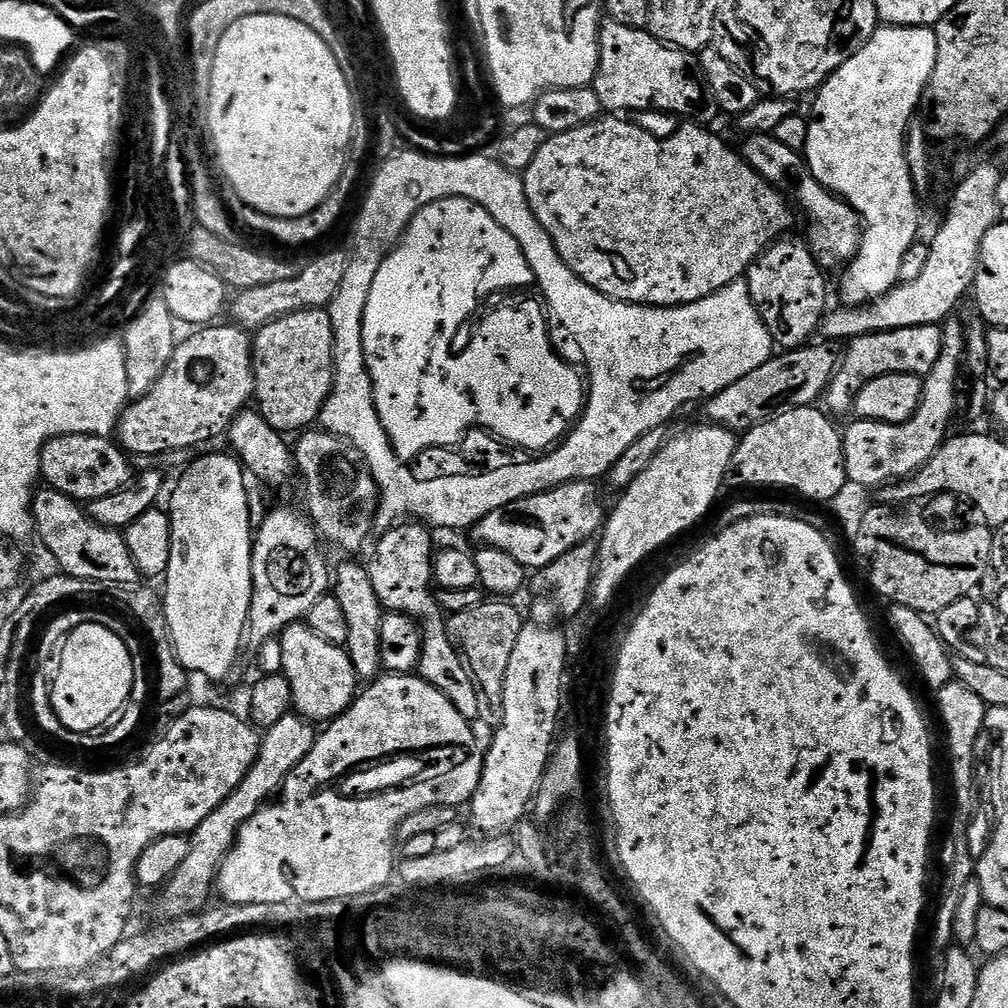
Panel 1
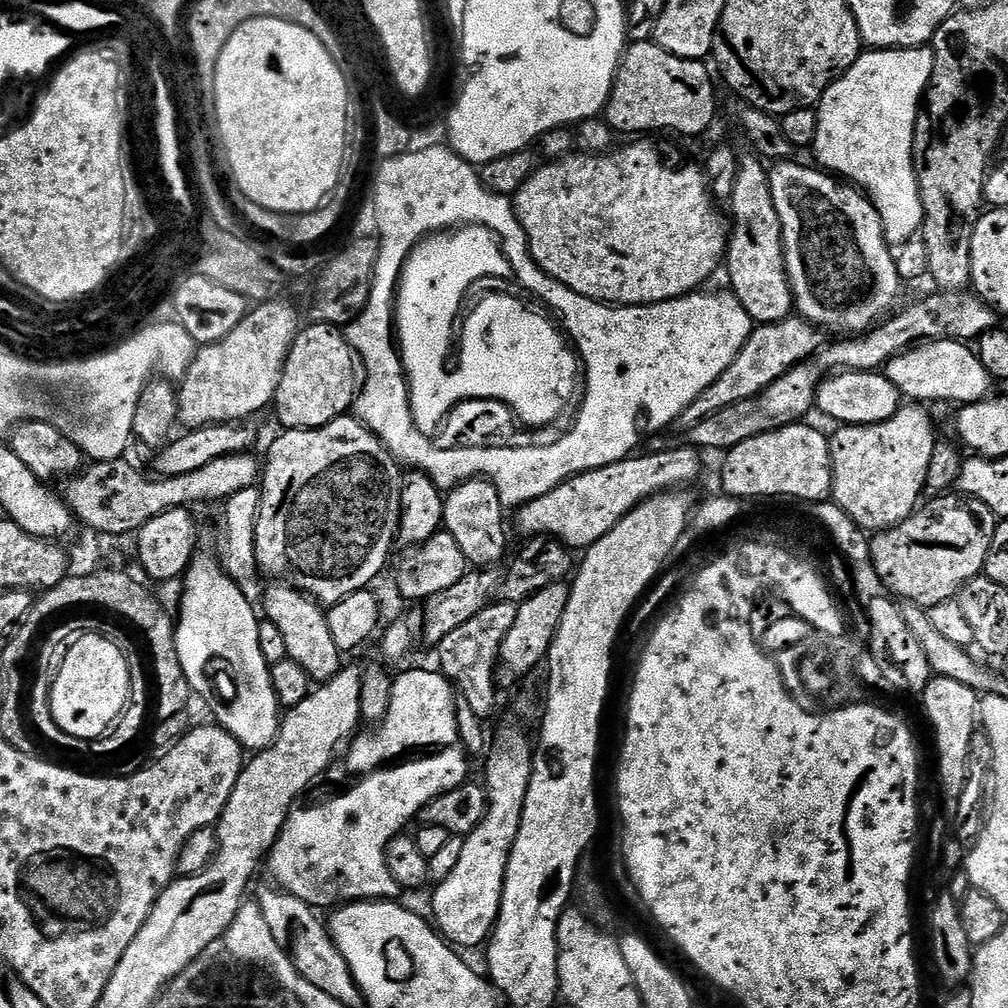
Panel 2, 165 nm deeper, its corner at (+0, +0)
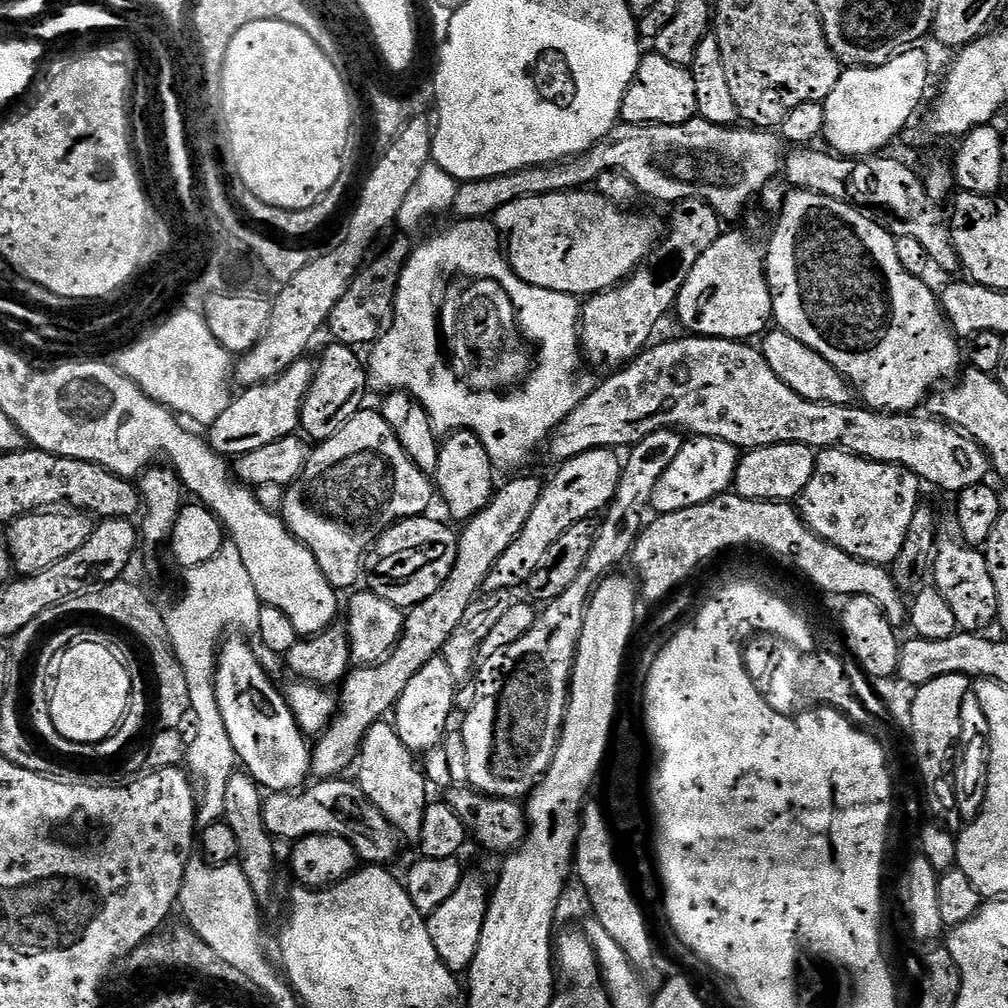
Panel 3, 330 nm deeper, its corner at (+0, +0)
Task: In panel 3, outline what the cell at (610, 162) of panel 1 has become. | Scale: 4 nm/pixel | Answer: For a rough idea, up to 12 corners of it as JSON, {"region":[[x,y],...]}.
{"region":[[595,190],[506,202],[494,223],[530,286],[607,292],[662,231]]}

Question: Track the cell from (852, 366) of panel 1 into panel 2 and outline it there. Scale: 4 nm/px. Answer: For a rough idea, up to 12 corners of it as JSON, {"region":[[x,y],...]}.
{"region":[[926,340],[884,365],[912,402],[976,404],[992,376],[967,343]]}

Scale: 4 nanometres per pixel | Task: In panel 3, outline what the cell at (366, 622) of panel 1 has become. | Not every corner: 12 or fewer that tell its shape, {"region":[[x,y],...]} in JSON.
{"region":[[395,723],[366,730],[354,779],[401,837],[430,803]]}

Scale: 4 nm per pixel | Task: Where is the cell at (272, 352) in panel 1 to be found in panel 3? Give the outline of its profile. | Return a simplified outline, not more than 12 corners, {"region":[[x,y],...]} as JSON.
{"region":[[330,344],[300,411],[312,442],[338,434],[370,388],[357,349]]}

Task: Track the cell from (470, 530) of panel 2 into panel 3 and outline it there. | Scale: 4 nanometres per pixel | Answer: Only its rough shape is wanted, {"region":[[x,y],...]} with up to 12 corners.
{"region":[[475,434],[443,437],[434,488],[459,522],[494,495],[494,465]]}

